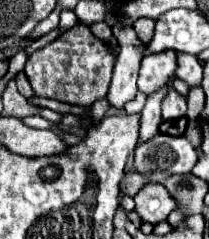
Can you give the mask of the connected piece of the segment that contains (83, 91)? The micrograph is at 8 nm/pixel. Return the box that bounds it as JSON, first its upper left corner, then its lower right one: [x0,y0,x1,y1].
[25,23,115,107]

